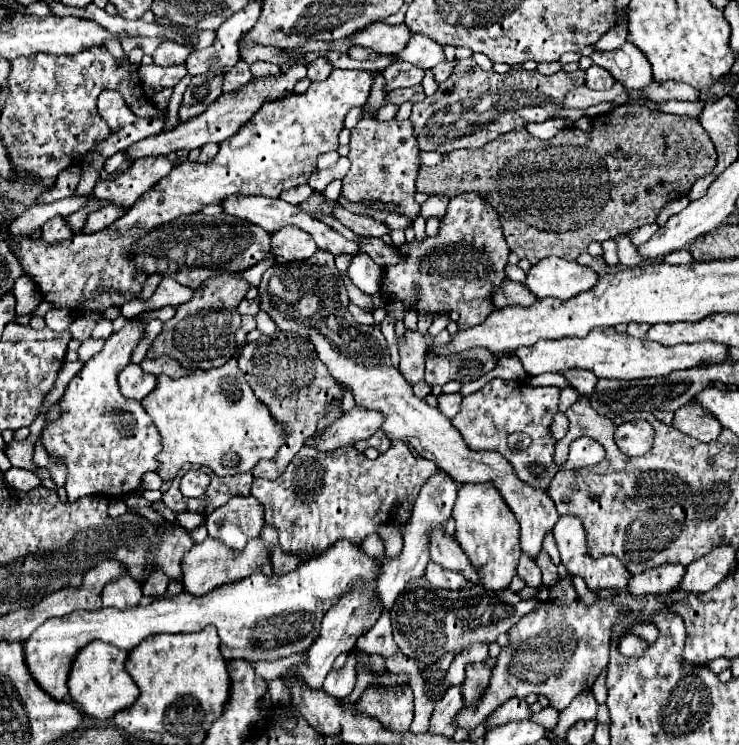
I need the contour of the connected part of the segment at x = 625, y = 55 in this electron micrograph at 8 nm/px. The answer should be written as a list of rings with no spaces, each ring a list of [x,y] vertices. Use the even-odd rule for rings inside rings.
[[[626,42],[624,46],[612,52],[594,50],[590,58],[594,60],[596,66],[606,68],[630,92],[630,100],[634,102],[650,100],[642,94],[642,90],[652,82],[650,62],[646,62],[646,56],[634,44]]]

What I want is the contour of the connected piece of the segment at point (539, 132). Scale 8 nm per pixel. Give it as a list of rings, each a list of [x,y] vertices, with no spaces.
[[[550,118],[546,122],[538,122],[534,124],[534,136],[540,138],[540,140],[550,140],[558,130],[562,130],[564,126],[568,126],[566,120],[560,120],[560,118]]]

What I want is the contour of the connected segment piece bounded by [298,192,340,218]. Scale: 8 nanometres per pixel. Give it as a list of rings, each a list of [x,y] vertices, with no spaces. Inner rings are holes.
[[[314,192],[306,202],[298,204],[298,208],[302,212],[306,212],[306,214],[310,214],[310,216],[316,218],[318,214],[322,214],[322,216],[334,216],[334,210],[340,208],[340,204],[338,202],[328,202],[322,192]]]

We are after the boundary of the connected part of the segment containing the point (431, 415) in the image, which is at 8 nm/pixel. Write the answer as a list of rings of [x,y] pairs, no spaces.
[[[318,250],[310,260],[270,266],[264,272],[258,290],[262,298],[260,308],[270,314],[280,330],[298,332],[300,336],[310,338],[332,378],[352,388],[356,404],[368,410],[380,410],[386,416],[382,430],[390,440],[406,442],[422,458],[432,460],[440,470],[450,474],[460,484],[482,484],[488,480],[494,482],[520,522],[522,552],[532,558],[542,552],[544,536],[552,532],[560,518],[552,498],[544,490],[522,482],[514,474],[514,466],[502,454],[494,450],[472,450],[464,442],[462,434],[452,426],[450,418],[446,418],[438,408],[432,408],[426,400],[420,400],[412,394],[412,386],[390,362],[386,338],[380,328],[364,328],[348,312],[346,288],[338,268],[334,266],[332,254]]]

